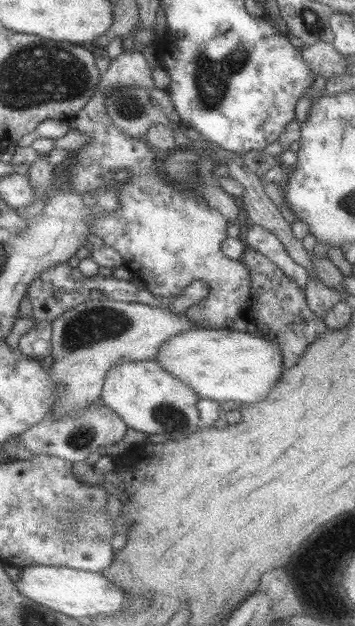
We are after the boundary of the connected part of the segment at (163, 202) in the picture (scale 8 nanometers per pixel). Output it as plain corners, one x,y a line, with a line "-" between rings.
135,50
122,51
115,59
110,59
106,71
101,73
101,82
97,83
97,90
93,98
86,102
85,108
76,117
69,121
71,130
82,132
88,139
79,150
71,154
65,163
66,184
78,193
92,193
106,185
113,185
113,175
119,169
127,169
132,178
117,189
120,206
116,210
98,214
89,221
89,227
96,237
104,244
111,247
122,256
123,265
134,275
134,278
142,281
150,293
158,298
172,299
181,295
193,281
200,280
209,287
207,297
185,309
185,315
191,319
193,325
198,328
220,329
225,324
239,317
241,307
246,303
250,295
249,271
240,260
232,260
221,252
220,242
226,235
226,219
219,211
207,206
202,198
189,191
179,190
165,180
159,168
159,161
154,156
154,151
143,139
136,139
126,135
120,128
116,129
110,123
110,117
106,115
105,97
121,85
124,87
142,87
152,89
155,87
151,67
144,60
144,56

